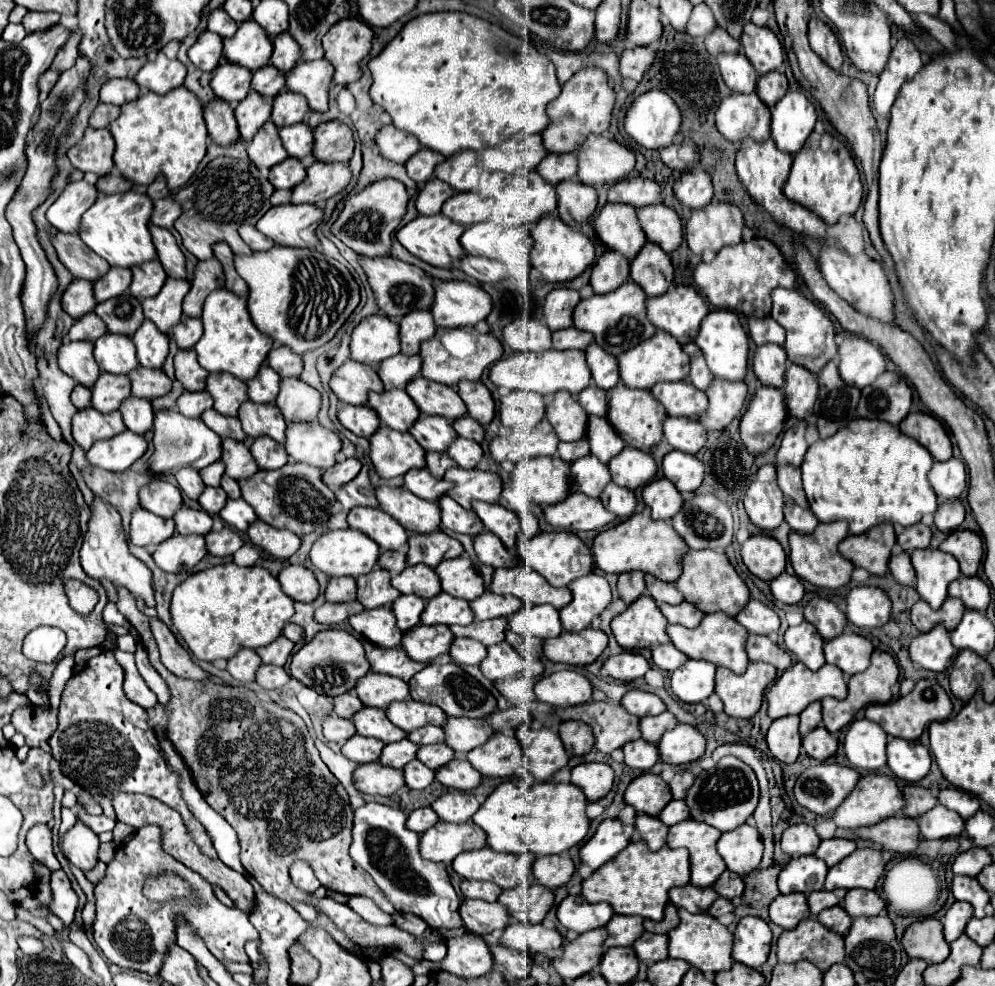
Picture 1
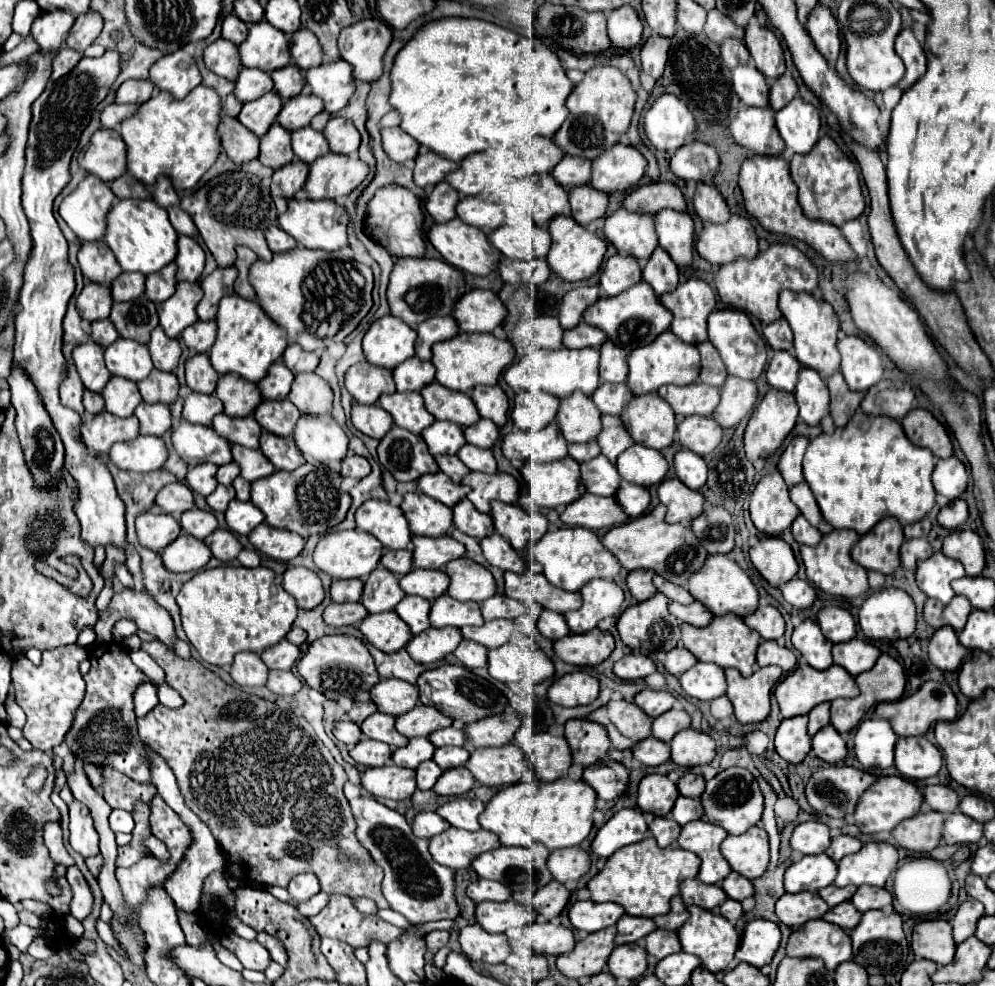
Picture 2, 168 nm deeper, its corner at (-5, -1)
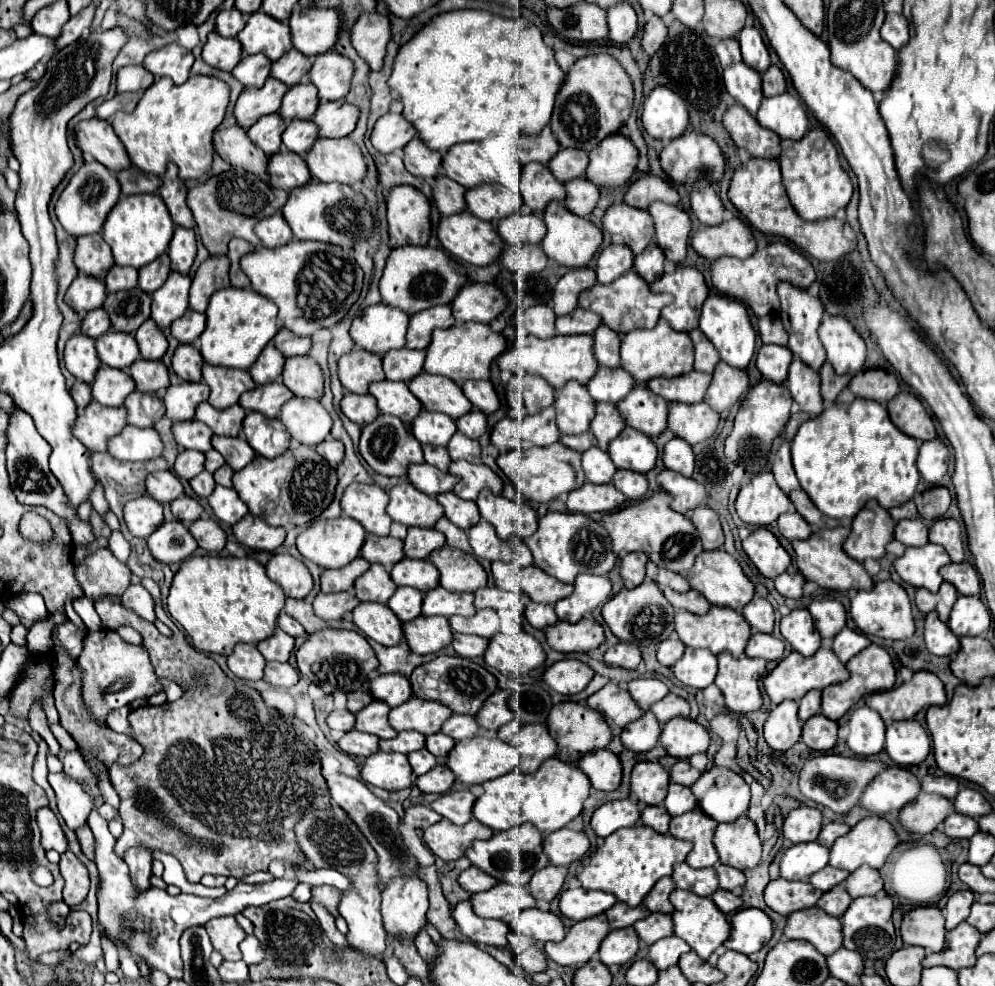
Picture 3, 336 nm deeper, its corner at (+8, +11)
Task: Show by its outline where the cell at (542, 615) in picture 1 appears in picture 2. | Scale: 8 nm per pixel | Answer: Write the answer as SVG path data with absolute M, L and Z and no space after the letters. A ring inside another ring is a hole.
M542 610L540 618L538 618L538 630L544 638L548 638L552 642L570 634L564 616L558 612L552 612L552 610Z

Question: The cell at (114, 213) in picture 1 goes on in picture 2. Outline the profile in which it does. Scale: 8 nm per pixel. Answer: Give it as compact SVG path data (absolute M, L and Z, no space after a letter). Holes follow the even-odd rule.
M116 200L108 214L108 230L104 242L112 248L116 260L126 272L140 272L144 276L162 270L176 258L178 232L168 220L168 212L154 200Z

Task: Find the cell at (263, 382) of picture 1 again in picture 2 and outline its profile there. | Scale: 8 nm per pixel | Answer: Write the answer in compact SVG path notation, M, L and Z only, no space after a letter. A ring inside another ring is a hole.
M276 360L276 364L270 366L266 378L262 378L258 382L262 398L266 400L284 400L290 392L294 374L286 368L286 364L282 364L282 360Z

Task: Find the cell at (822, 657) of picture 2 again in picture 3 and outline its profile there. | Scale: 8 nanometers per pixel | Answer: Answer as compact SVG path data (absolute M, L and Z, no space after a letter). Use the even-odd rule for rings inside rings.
M793 610L781 618L781 634L801 656L813 656L821 646L821 636L813 626L809 610Z

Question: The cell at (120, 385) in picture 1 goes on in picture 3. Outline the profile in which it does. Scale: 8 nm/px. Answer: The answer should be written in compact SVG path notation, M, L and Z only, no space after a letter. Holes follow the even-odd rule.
M101 366L95 374L93 400L103 406L123 406L123 400L135 390L133 378L125 370L113 370L109 366Z

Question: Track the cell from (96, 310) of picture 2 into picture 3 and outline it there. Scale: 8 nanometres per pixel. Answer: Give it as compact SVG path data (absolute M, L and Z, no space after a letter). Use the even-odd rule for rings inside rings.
M79 274L73 284L69 286L67 294L65 294L65 302L79 314L101 308L105 302L107 290L105 290L105 282L95 278L95 276L87 276L87 274Z

